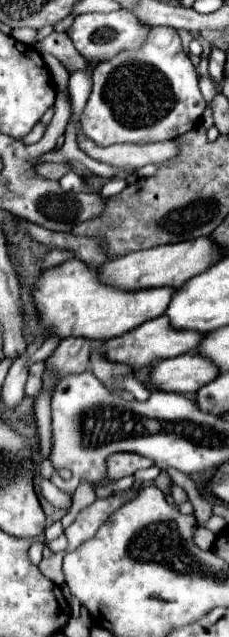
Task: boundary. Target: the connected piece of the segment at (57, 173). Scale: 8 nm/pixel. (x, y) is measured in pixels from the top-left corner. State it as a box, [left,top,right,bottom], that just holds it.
[33,163,71,181]

